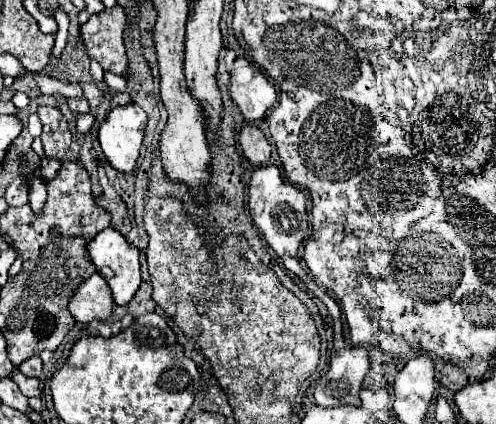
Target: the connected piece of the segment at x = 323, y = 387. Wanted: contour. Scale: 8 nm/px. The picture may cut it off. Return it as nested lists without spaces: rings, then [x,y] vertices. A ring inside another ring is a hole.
[[[340,346],[330,358],[330,370],[314,388],[318,406],[360,406],[360,388],[368,372],[368,352],[360,346]]]

